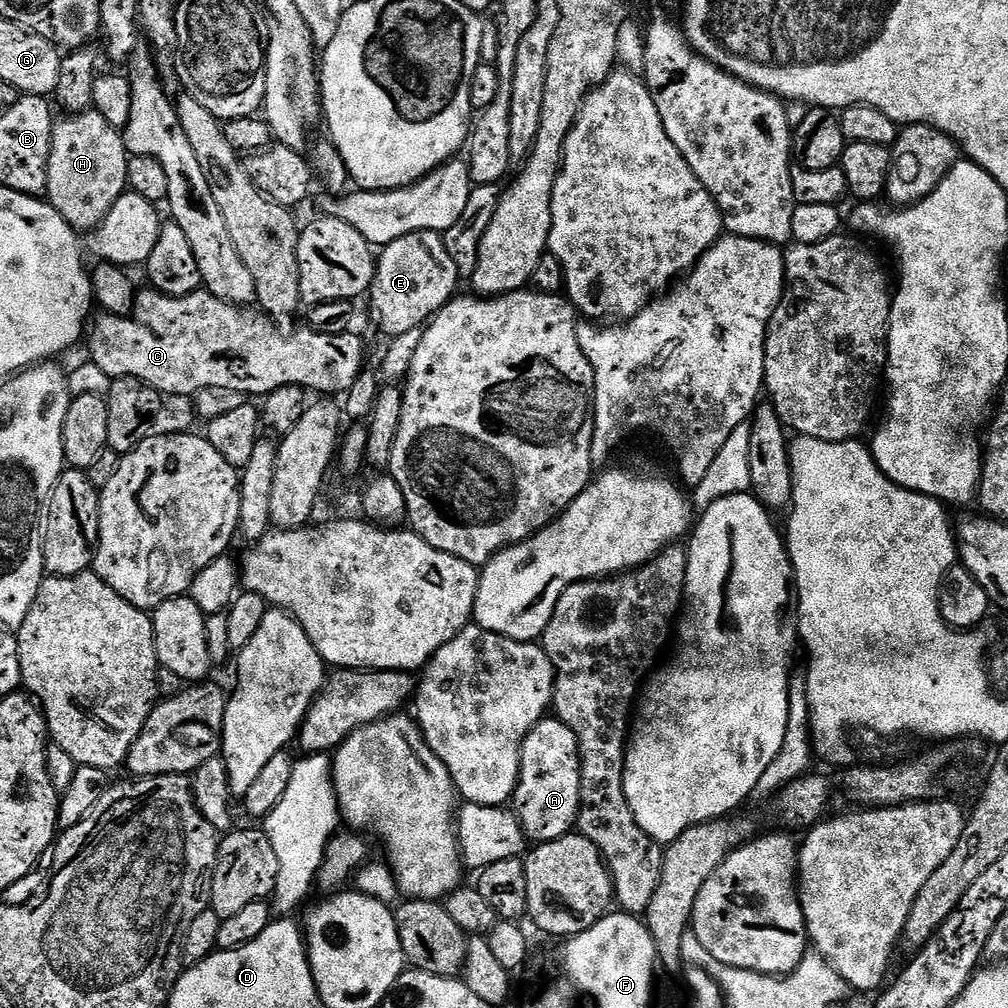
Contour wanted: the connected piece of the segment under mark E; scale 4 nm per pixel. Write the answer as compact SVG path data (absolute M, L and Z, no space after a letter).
M439 232L406 234L383 245L376 262L376 277L372 279L372 316L376 324L391 338L406 334L406 330L423 329L424 325L448 305L457 295L456 283L462 280L450 250L446 250Z

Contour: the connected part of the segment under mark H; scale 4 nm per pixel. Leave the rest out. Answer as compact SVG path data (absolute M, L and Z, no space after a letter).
M74 112L63 118L65 120L57 119L52 125L47 195L70 227L87 234L108 215L116 199L128 188L130 153L124 145L121 129L110 126L100 112Z

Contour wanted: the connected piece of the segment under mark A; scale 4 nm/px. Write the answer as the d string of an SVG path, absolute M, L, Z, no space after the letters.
M540 720L526 734L520 751L520 777L510 801L525 837L536 844L545 844L569 835L576 828L580 813L580 743L562 721Z

